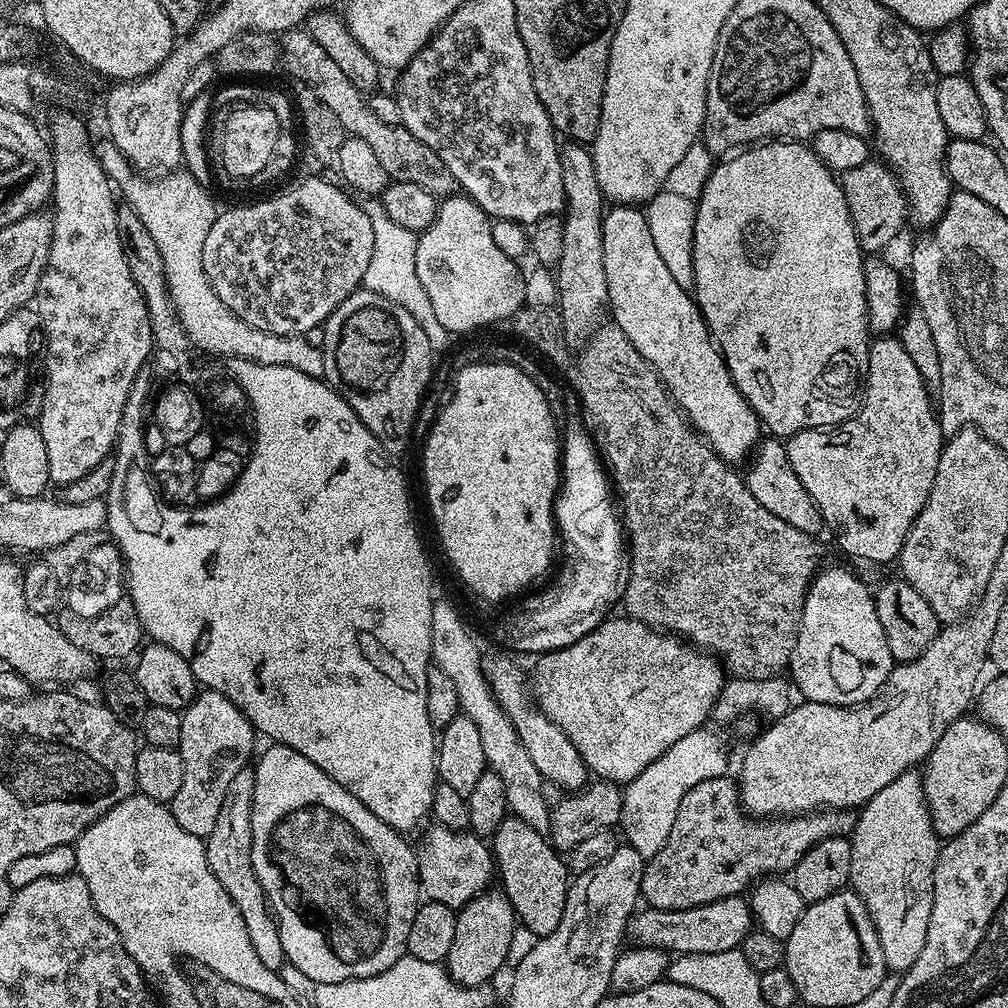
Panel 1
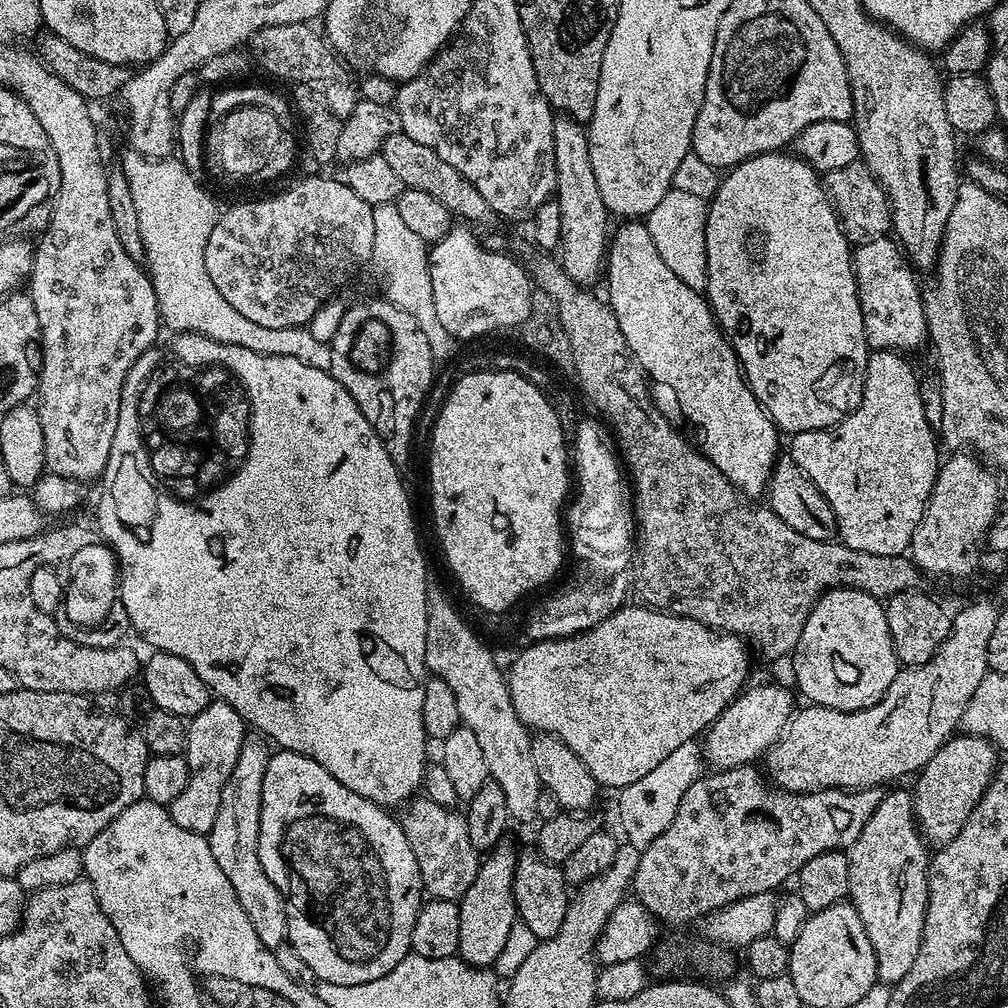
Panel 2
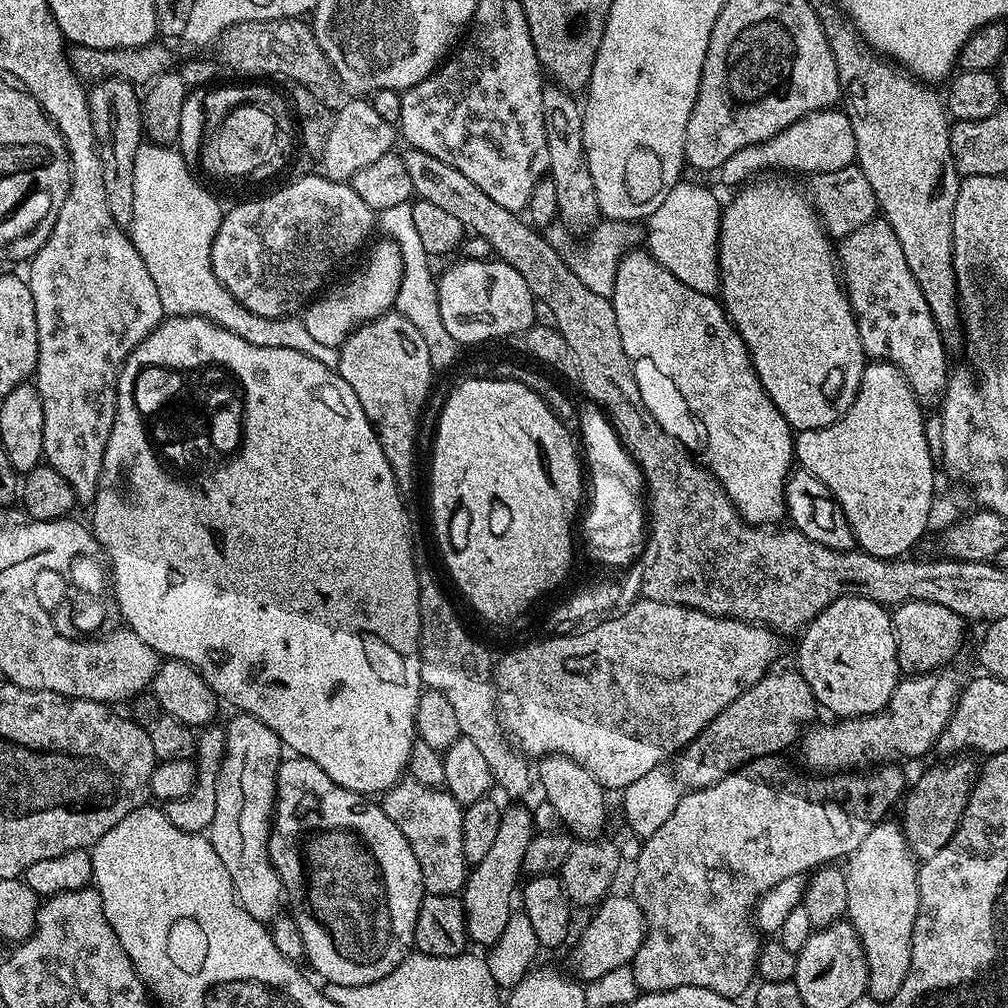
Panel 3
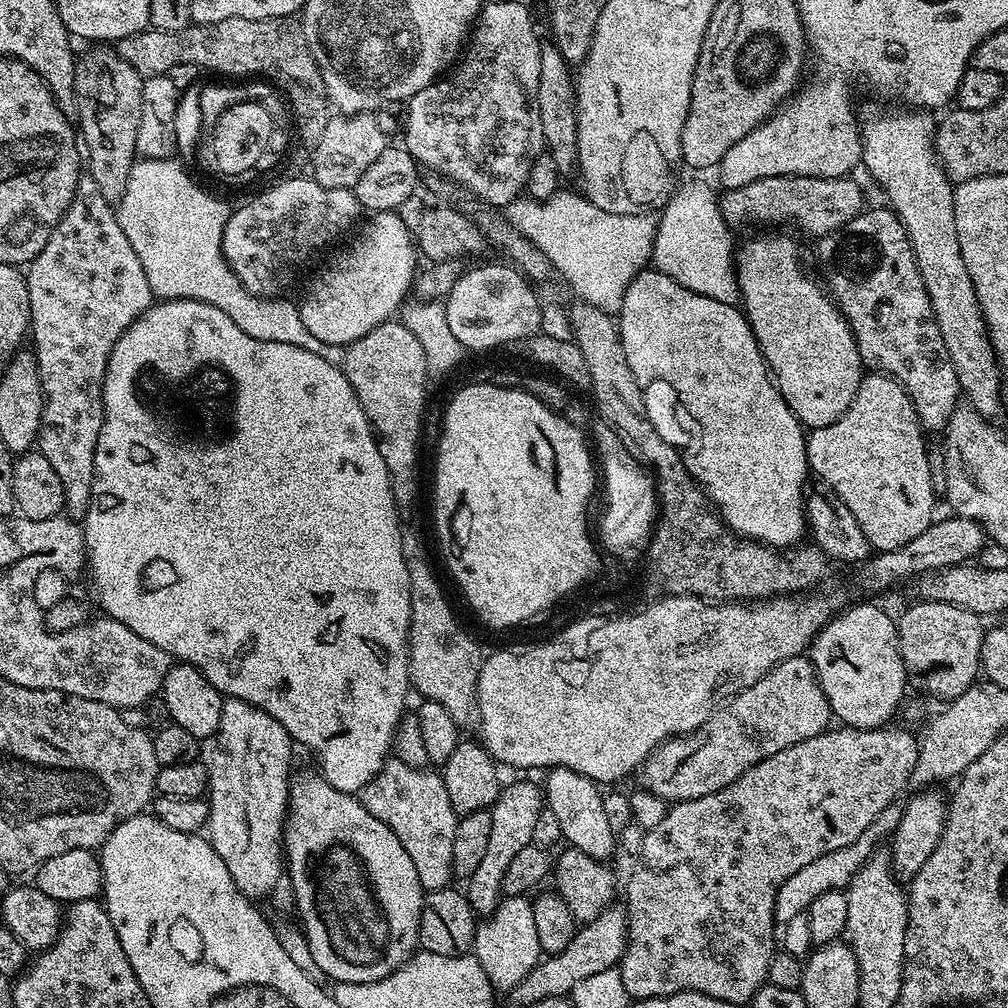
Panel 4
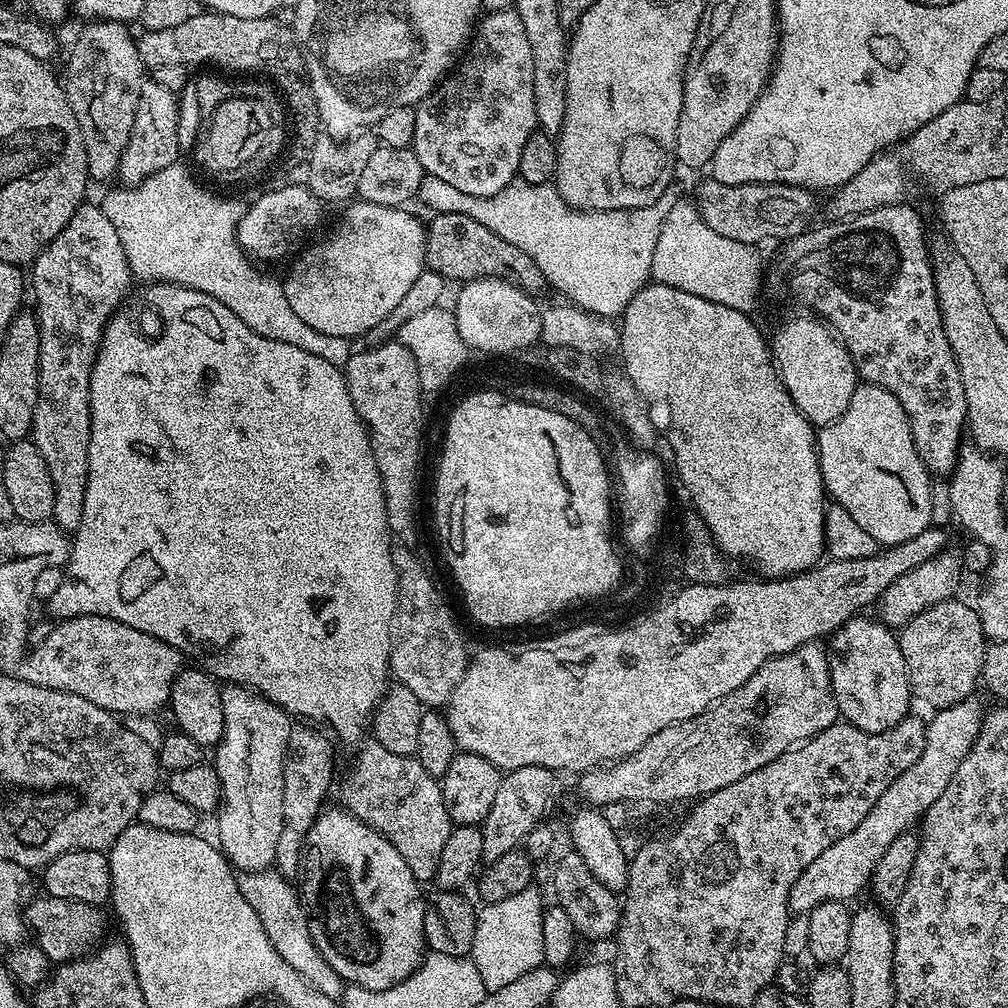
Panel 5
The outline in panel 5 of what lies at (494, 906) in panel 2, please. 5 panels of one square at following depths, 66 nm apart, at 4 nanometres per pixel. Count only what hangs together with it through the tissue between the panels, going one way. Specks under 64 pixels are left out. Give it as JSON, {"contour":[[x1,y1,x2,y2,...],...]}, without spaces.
{"contour":[[522,766,505,771,501,775,494,807,490,809,490,814,486,814,482,825,485,861,497,860,502,858,502,854,520,848,530,830,534,830,537,824,545,819,544,811,552,800,552,779,552,769,542,766]]}

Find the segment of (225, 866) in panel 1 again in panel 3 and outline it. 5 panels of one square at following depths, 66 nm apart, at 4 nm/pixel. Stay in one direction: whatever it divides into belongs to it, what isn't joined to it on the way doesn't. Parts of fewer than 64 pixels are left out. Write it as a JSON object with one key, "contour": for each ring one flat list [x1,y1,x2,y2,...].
{"contour":[[243,714,233,715,233,720,224,728,224,757,216,783,216,806,214,822,206,835,212,841,214,850,218,850,218,858,222,858,222,866,226,866,236,891,236,899,258,923,271,925,276,911,282,908,282,889,280,876,277,874,268,853,268,835,272,829,272,809,276,806,276,775,282,759,282,745,278,734,266,726,266,722,258,722,258,718]]}

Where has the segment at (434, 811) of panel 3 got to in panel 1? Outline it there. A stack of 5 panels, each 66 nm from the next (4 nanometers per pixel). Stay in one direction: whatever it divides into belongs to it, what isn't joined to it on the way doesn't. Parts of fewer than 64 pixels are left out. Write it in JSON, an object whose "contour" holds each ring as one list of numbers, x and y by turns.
{"contour":[[438,823,431,825,428,832,428,841,418,848,418,867,420,869,420,891,428,900,438,902,442,906,459,910,465,908,479,896,481,892,489,887,488,884,494,880,494,857,492,849,481,837,472,835,471,831,451,832]]}

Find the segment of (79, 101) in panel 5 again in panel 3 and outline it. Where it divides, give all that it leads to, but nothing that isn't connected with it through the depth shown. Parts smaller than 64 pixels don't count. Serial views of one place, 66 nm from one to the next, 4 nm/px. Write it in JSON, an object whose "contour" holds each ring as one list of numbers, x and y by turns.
{"contour":[[118,77,97,80,88,88,90,122,94,124,94,138,98,158,102,162,102,179,106,186,106,202,114,222,125,230,131,229,134,218,134,154,138,154,145,131,142,100,130,81]]}

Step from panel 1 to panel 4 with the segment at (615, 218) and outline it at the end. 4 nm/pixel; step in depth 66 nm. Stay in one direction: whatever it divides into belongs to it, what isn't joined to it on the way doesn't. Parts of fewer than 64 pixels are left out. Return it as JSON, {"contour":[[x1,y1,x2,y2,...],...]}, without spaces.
{"contour":[[645,270,638,273,626,286,618,313,618,327,620,345,626,354,626,362,638,382,640,395,644,398,644,409,654,430,658,430,658,434,662,434,666,442,670,442,680,450,680,457,684,460,686,470,700,483,724,524,737,536,745,540,755,540,757,544,766,544,770,548,783,550,799,545,803,541,800,539,803,536,805,539,806,536,804,518,806,487,804,488,804,483,807,482,808,476,810,477,806,429,800,423,800,419,792,413,790,406,786,406,786,398,782,398,776,381,773,380,767,364,764,363,764,355,754,338,754,330,744,317,743,311,736,304,714,302,714,298,706,298,706,294,694,294,694,290,686,290,686,286,674,282,674,278,666,274,655,270]]}

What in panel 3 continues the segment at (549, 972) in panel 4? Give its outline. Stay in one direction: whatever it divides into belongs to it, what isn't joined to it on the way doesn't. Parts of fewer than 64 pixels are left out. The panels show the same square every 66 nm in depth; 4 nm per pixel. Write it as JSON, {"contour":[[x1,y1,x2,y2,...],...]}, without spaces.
{"contour":[[609,894,600,901,595,909,596,917,580,932,580,937,571,945,572,968,581,981,587,982,602,978,609,970,627,968,632,963,634,954,638,954,638,946,644,941,644,915,631,895,616,896]]}

